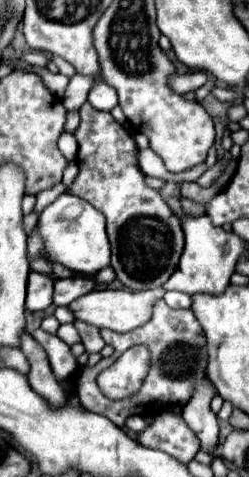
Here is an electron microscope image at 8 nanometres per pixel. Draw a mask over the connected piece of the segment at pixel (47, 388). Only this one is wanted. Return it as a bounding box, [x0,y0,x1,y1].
[21,333,67,405]

